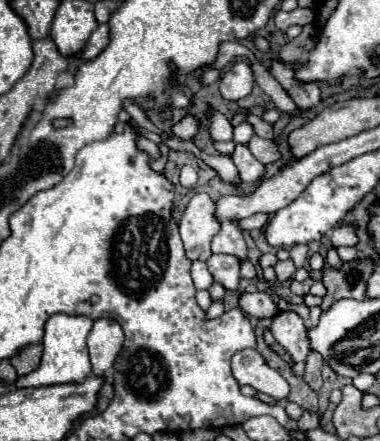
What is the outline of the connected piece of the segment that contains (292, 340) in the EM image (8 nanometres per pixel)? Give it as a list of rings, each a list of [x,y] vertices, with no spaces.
[[[279,312],[273,318],[271,332],[275,340],[293,356],[295,366],[293,374],[303,376],[305,368],[305,358],[309,354],[309,344],[307,344],[307,328],[303,320],[295,312]]]

